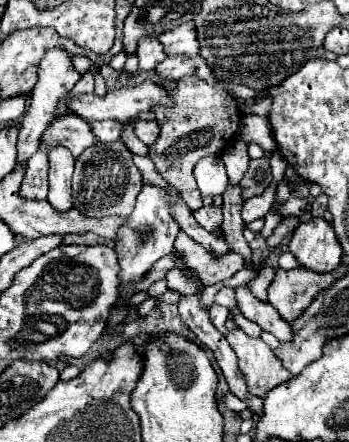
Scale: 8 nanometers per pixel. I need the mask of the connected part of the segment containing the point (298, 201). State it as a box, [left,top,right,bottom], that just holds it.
[280,196,306,216]

